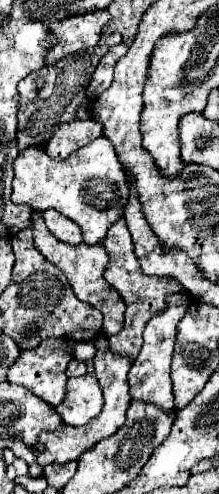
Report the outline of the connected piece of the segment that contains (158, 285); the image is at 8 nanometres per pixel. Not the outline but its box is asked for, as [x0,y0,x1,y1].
[103,218,181,359]

